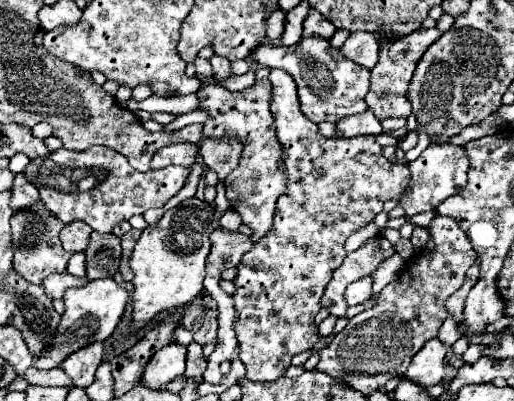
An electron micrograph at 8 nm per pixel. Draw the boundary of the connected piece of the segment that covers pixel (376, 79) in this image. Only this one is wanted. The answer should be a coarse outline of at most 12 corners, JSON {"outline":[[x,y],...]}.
{"outline":[[419,28],[383,44],[365,96],[377,120],[409,116],[409,82],[441,36]]}

